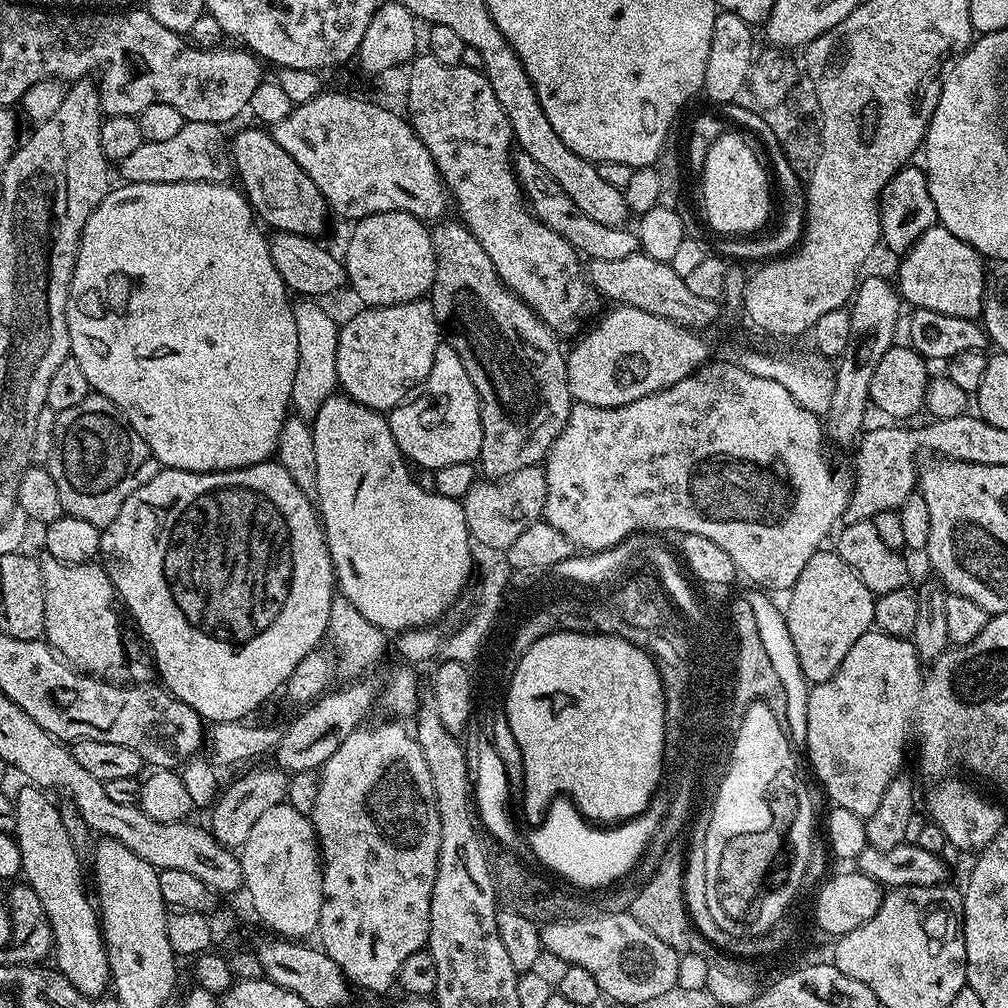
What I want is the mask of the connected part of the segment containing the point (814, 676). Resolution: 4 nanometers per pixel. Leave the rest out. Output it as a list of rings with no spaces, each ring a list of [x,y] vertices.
[[[821,550],[816,552],[806,566],[802,566],[802,574],[794,582],[794,586],[787,593],[788,606],[783,609],[786,626],[790,630],[790,639],[794,642],[795,653],[798,654],[798,663],[801,666],[802,674],[805,675],[809,685],[821,684],[826,682],[842,666],[842,658],[846,658],[850,646],[862,638],[873,627],[874,606],[876,605],[876,596],[842,562],[840,555],[835,550]]]

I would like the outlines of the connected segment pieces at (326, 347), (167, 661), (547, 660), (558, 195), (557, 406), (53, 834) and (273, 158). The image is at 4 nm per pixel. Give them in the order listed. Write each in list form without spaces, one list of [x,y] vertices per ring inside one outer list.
[[[300,298],[292,305],[294,322],[298,326],[298,370],[294,370],[290,408],[307,422],[315,418],[318,410],[322,410],[322,402],[333,396],[338,388],[336,366],[340,324],[320,304],[323,303],[312,298]]]
[[[278,462],[255,464],[249,468],[231,468],[225,472],[187,472],[186,470],[178,470],[177,468],[161,467],[160,471],[154,474],[154,478],[150,478],[150,482],[138,486],[138,490],[134,490],[134,494],[130,494],[130,498],[126,498],[126,502],[122,502],[122,506],[118,510],[118,518],[114,518],[114,522],[107,524],[101,531],[99,559],[102,561],[102,567],[107,570],[108,577],[112,580],[112,585],[116,587],[117,597],[122,601],[126,612],[126,607],[128,607],[128,612],[132,615],[132,620],[136,623],[136,628],[140,631],[141,638],[148,643],[148,648],[152,651],[152,660],[156,663],[157,674],[160,675],[161,681],[159,680],[159,683],[167,691],[171,692],[173,696],[176,696],[182,702],[186,702],[186,706],[193,708],[199,714],[200,719],[205,722],[243,721],[245,718],[248,718],[248,715],[255,708],[262,707],[279,688],[281,691],[287,685],[288,679],[294,674],[298,662],[302,662],[302,658],[306,658],[311,652],[315,652],[321,647],[322,641],[325,639],[328,631],[330,602],[338,594],[336,572],[332,569],[332,559],[328,553],[328,540],[324,537],[324,526],[320,522],[317,509],[314,507],[310,497],[302,494],[302,490],[298,490],[298,486],[294,486],[294,478],[290,478],[290,474],[286,474],[286,470]]]
[[[549,634],[548,640],[534,642],[531,650],[526,650],[524,664],[518,665],[516,684],[512,684],[508,700],[510,713],[510,730],[514,742],[522,754],[522,766],[526,778],[526,798],[522,805],[524,816],[532,826],[542,823],[544,815],[553,800],[568,797],[580,810],[586,810],[591,817],[628,816],[629,810],[649,811],[652,795],[656,787],[661,787],[665,775],[664,762],[664,729],[660,726],[660,684],[656,684],[656,672],[652,672],[652,664],[636,652],[636,648],[628,648],[621,640],[596,640],[596,636],[587,634]]]
[[[517,151],[514,156],[514,167],[532,215],[546,226],[550,226],[554,234],[562,234],[562,238],[566,238],[581,257],[589,261],[614,262],[614,258],[630,258],[630,254],[640,251],[640,240],[631,227],[602,226],[602,222],[586,218],[586,214],[582,214],[578,206],[570,202],[570,194],[566,194],[566,190],[562,190],[562,186],[558,186],[558,182],[554,182],[554,178],[550,178],[550,174],[546,174],[546,170],[542,170],[542,166],[538,166],[534,158],[530,158],[530,154]]]
[[[445,222],[437,223],[435,227],[431,229],[434,258],[436,259],[436,273],[434,274],[434,282],[432,283],[432,290],[430,293],[432,309],[440,323],[440,331],[443,339],[456,351],[458,358],[462,358],[462,366],[466,366],[466,374],[470,374],[470,382],[474,382],[474,390],[480,399],[482,450],[478,457],[479,471],[489,480],[502,480],[504,477],[514,474],[526,466],[540,464],[554,446],[558,434],[562,434],[562,430],[566,426],[566,422],[572,413],[572,405],[574,403],[570,388],[567,385],[566,352],[565,349],[560,349],[560,344],[556,341],[559,340],[557,333],[546,327],[543,322],[537,318],[536,311],[530,306],[526,306],[523,300],[516,297],[516,295],[506,287],[502,282],[502,278],[498,278],[498,274],[494,270],[494,264],[490,262],[490,258],[487,257],[486,250],[482,250],[478,238],[474,238],[474,234],[470,234],[470,230],[464,227],[463,223],[444,223]]]
[[[24,786],[20,793],[15,793],[16,830],[15,838],[22,850],[22,876],[31,884],[34,894],[42,901],[42,910],[46,910],[46,918],[52,927],[52,943],[54,945],[54,967],[67,980],[89,996],[103,997],[109,991],[112,971],[108,965],[108,949],[104,942],[102,925],[97,905],[90,895],[90,888],[84,885],[82,861],[74,850],[74,842],[70,842],[70,834],[66,834],[66,825],[62,822],[57,801],[52,801],[47,791],[35,786]]]
[[[260,126],[252,127],[256,128],[244,128],[230,140],[234,176],[237,181],[240,179],[239,187],[252,211],[276,232],[319,237],[319,232],[328,224],[330,209],[318,186],[314,186],[310,174],[306,174],[306,170],[302,170],[302,166],[298,166],[298,162],[274,142],[269,131]]]

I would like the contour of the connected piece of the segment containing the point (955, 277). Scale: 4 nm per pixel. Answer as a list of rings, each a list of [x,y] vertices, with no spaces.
[[[939,226],[931,228],[920,235],[909,252],[903,253],[901,260],[904,261],[900,264],[900,273],[894,276],[894,280],[905,305],[950,314],[954,318],[981,319],[986,260],[966,242],[962,242],[962,238],[954,238],[950,230]]]

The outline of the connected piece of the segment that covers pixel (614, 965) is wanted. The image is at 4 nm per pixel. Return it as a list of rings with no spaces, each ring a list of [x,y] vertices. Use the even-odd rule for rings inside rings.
[[[612,910],[599,918],[585,918],[582,920],[553,920],[540,928],[540,938],[543,951],[557,956],[568,966],[582,966],[582,970],[590,970],[594,974],[594,982],[598,982],[601,997],[617,1000],[620,1004],[637,1006],[663,994],[671,988],[677,987],[679,982],[678,968],[680,956],[662,938],[654,938],[646,926],[628,915],[624,910]]]

